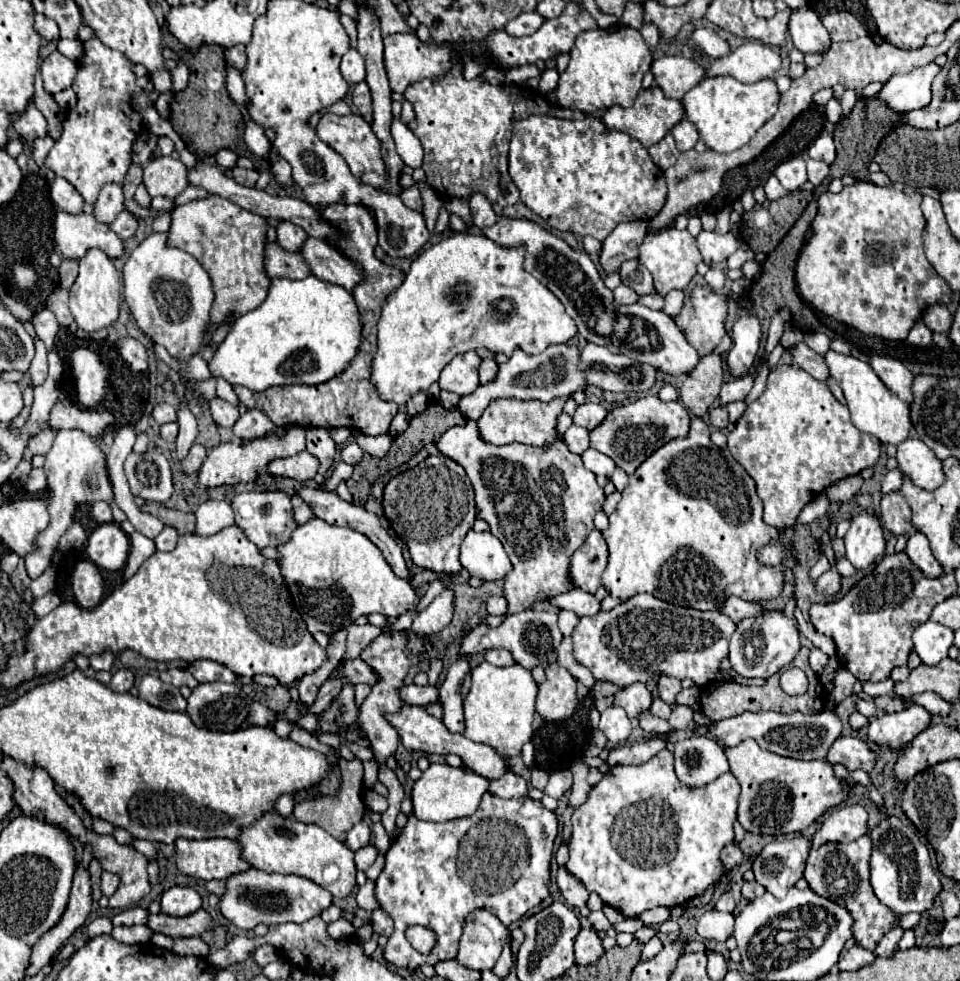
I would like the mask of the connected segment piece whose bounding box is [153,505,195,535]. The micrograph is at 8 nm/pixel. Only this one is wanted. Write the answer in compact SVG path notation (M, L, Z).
M157 505L153 507L155 515L165 523L175 527L181 535L185 533L195 533L195 515L193 513L185 513L185 511L177 511L177 509L169 509L165 505Z

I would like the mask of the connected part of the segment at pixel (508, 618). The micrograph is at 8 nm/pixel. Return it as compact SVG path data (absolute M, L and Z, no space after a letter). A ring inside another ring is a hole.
M527 609L527 611L515 613L515 615L505 615L503 623L499 627L495 627L495 629L489 627L485 621L481 621L463 639L461 655L471 657L475 653L487 651L489 647L491 649L507 649L513 655L513 659L517 663L521 663L523 667L533 669L533 667L539 665L539 667L545 669L547 665L557 663L557 647L559 647L561 639L563 639L563 635L561 635L561 631L557 627L557 613L545 611L545 609Z

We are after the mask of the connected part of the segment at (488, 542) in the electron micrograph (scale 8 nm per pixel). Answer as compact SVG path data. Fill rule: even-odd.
M469 531L461 543L459 561L471 577L481 581L497 581L511 571L511 559L503 543L489 531Z

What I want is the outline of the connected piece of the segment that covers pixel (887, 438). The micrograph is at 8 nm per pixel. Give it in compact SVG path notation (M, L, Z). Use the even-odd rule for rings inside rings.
M827 351L825 363L831 371L831 377L843 389L847 407L851 411L851 421L857 429L877 437L883 445L887 445L887 443L899 445L909 437L909 431L913 427L911 417L909 417L909 403L899 399L893 391L889 391L885 387L885 383L875 375L875 371L867 363L851 357L851 355L839 355L833 351Z

